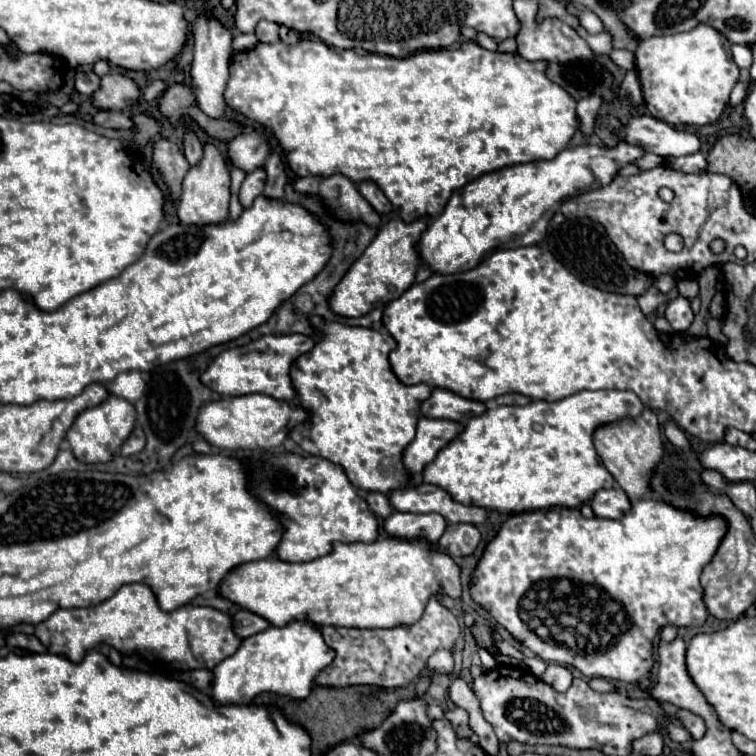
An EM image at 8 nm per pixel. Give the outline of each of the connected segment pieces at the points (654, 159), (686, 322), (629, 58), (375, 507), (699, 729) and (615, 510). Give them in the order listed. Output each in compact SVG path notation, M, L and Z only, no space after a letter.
M643 153L643 157L639 157L637 161L633 161L633 165L637 165L639 169L653 169L653 167L657 167L661 163L663 163L663 159L657 157L657 155L653 155L653 153Z
M683 295L675 297L665 309L665 317L671 323L673 331L687 331L695 319L695 313L691 309L691 299L687 299Z
M613 49L611 59L623 69L635 69L635 55L627 49Z
M365 493L365 499L369 503L369 509L381 517L381 519L387 519L391 513L393 513L393 507L389 503L389 497L383 495L383 493Z
M679 709L677 711L677 719L685 725L685 729L689 729L689 733L693 735L693 739L701 739L705 733L705 723L699 715L691 713L689 709Z
M601 489L591 499L591 507L597 517L619 519L625 513L629 513L631 503L629 503L629 497L621 489Z

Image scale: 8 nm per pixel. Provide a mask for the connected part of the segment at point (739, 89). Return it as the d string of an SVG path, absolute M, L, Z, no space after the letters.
M738 82L735 85L729 99L729 105L732 110L735 110L736 107L744 101L749 85L750 83L747 82Z

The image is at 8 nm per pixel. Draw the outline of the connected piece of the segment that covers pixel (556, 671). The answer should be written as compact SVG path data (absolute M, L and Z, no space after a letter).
M549 663L547 671L543 675L543 681L549 683L553 689L557 691L565 691L569 689L569 685L573 683L573 675L565 665L557 665L557 663Z

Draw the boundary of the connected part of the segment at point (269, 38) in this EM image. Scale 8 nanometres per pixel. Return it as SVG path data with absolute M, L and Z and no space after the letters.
M259 21L255 35L257 35L257 39L259 39L261 43L277 43L277 41L279 41L279 33L277 33L277 31L279 31L279 25L277 25L277 23Z

